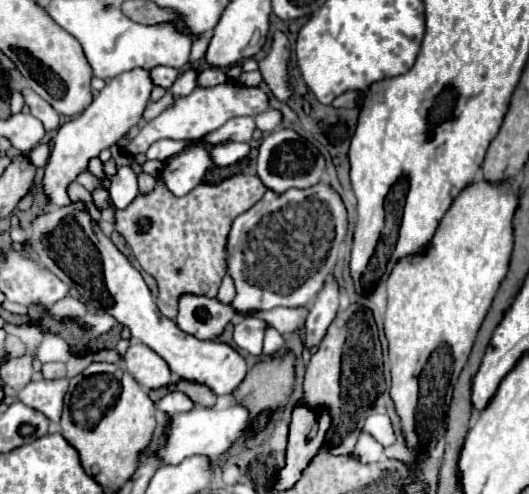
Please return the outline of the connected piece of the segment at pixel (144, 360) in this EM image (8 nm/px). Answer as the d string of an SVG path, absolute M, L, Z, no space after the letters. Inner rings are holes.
M131 342L123 360L125 360L123 368L145 390L157 390L161 386L171 384L171 370L167 362L163 362L163 358L155 354L149 346L143 346L141 342Z

